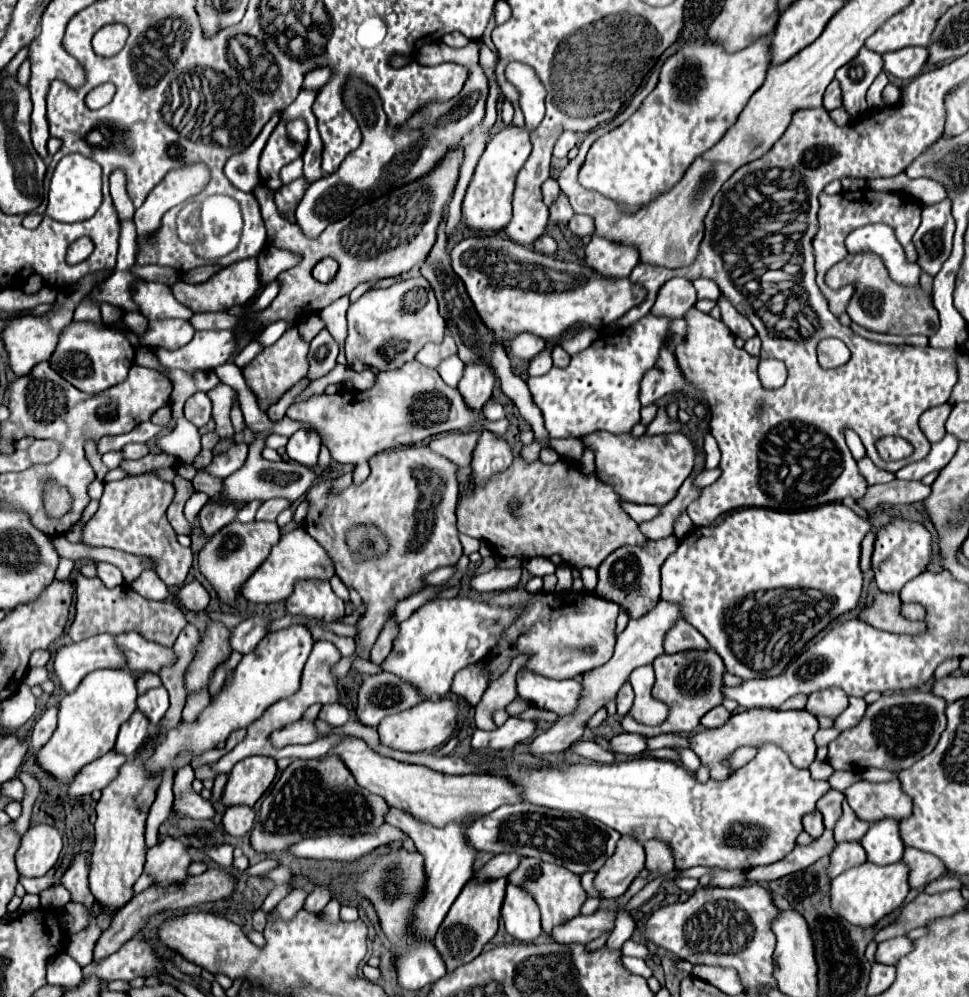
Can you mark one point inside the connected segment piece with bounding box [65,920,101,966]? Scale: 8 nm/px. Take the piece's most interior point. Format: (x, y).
(79, 946)

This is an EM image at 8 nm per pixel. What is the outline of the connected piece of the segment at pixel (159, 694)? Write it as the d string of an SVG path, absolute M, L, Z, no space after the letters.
M163 686L159 688L153 688L153 690L147 690L145 694L141 694L137 698L137 708L149 718L149 722L153 726L159 724L159 720L165 716L167 708L169 708L169 696L167 696L167 690Z

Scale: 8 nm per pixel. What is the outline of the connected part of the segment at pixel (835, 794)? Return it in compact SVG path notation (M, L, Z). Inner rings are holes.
M829 790L819 802L817 802L817 810L821 810L823 814L823 822L827 830L833 830L837 820L841 818L841 802L843 802L843 794L839 790Z

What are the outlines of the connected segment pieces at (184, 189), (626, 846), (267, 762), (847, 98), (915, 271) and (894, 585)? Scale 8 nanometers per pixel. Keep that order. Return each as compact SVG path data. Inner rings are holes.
M191 164L181 170L171 170L161 184L157 184L141 208L135 210L135 226L137 234L145 236L159 228L161 216L177 206L183 204L189 196L195 196L203 190L209 180L209 170L205 164Z
M623 834L617 842L615 854L605 862L605 868L597 872L595 888L601 890L603 898L623 896L631 882L645 868L643 844L629 834Z
M249 756L237 762L229 772L227 786L223 790L223 804L247 804L253 806L277 776L277 760L269 756Z
M863 48L861 56L853 58L849 64L837 70L837 80L843 92L843 108L847 110L849 116L857 118L867 112L865 92L881 70L883 58L869 48Z
M869 224L863 228L857 228L851 232L845 240L849 252L865 252L871 250L877 256L883 258L889 274L899 284L917 284L921 268L917 264L911 264L905 256L905 250L897 242L897 236L891 226L885 224Z
M893 520L883 530L877 532L875 552L873 552L873 572L875 582L885 594L899 594L901 588L915 576L927 570L931 560L931 534L917 522Z

